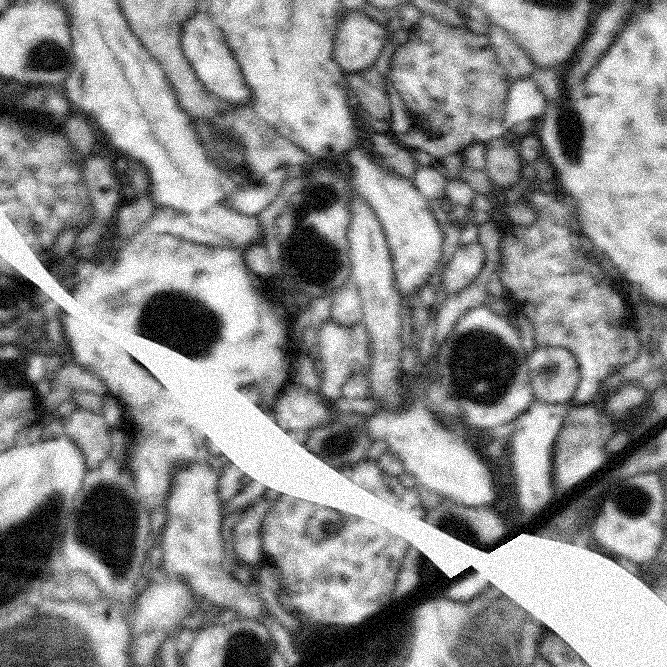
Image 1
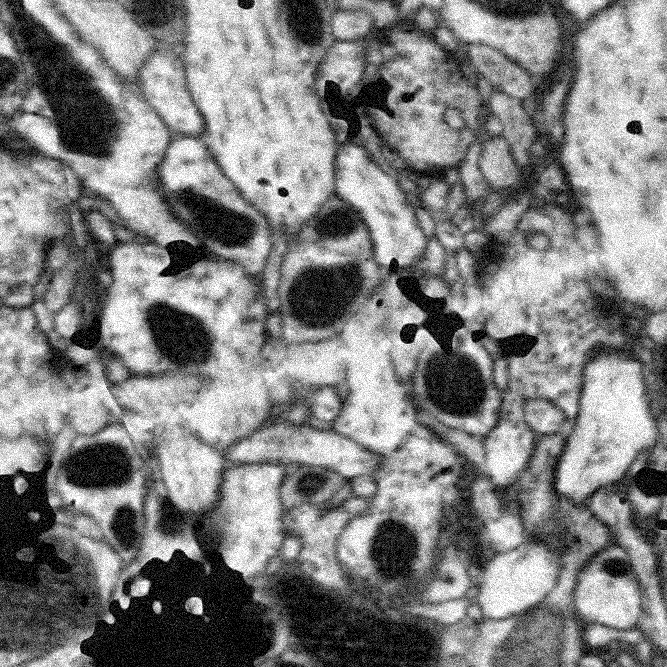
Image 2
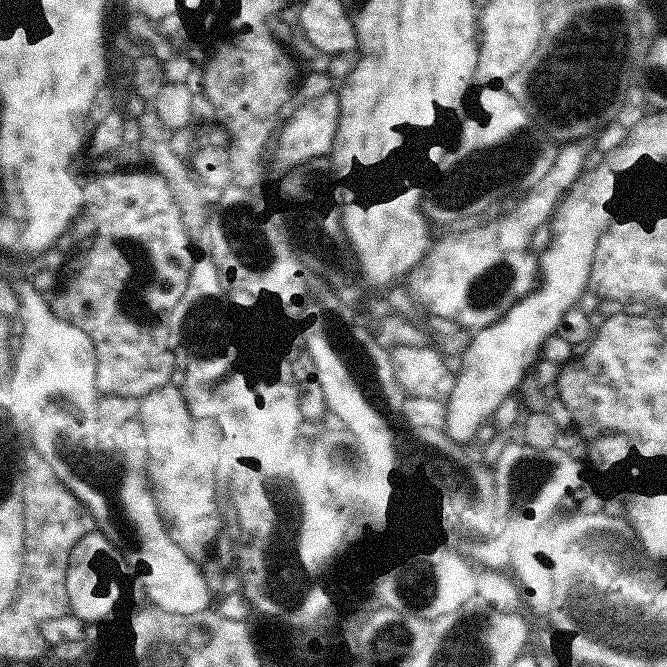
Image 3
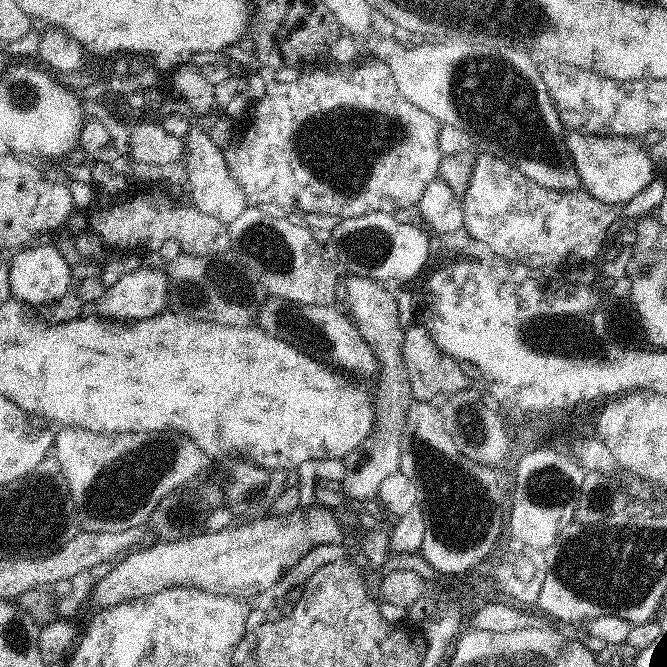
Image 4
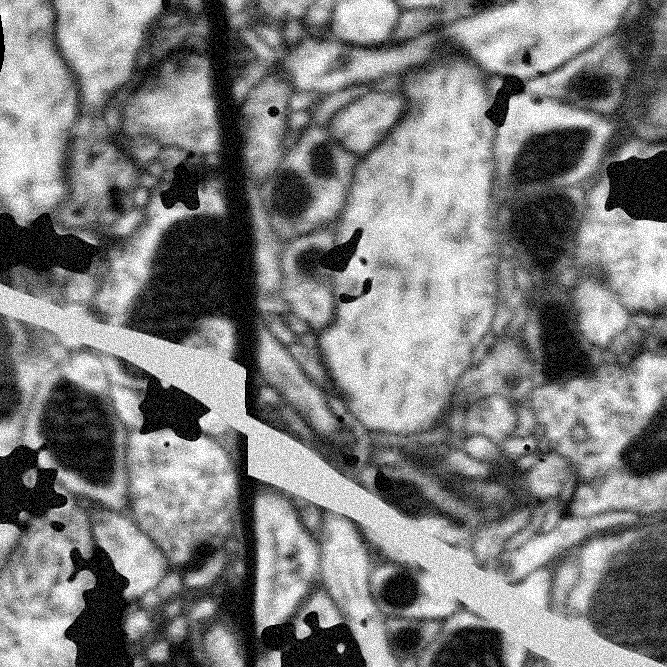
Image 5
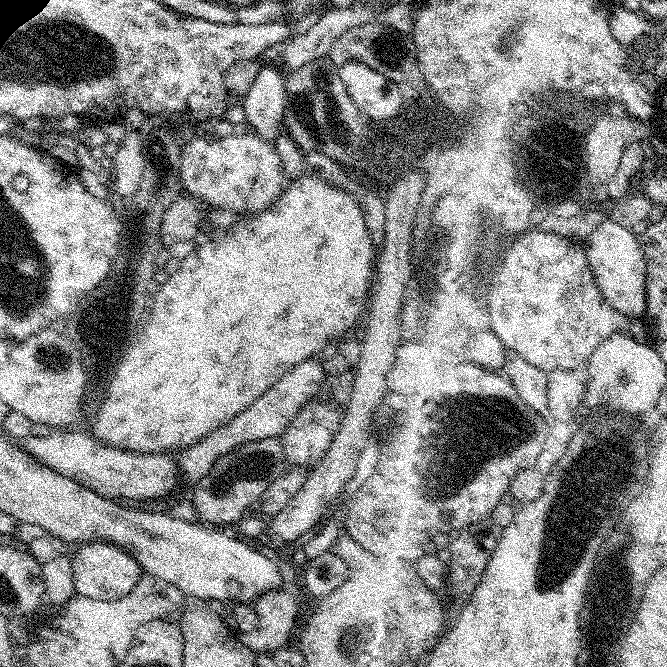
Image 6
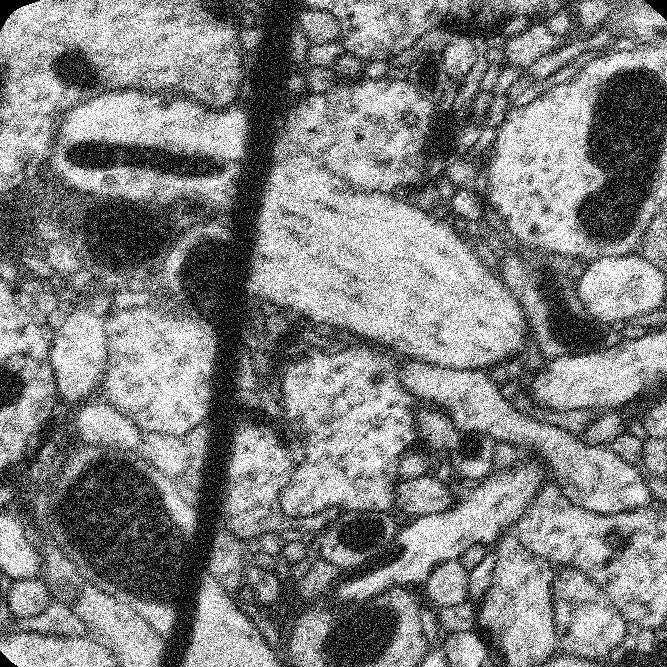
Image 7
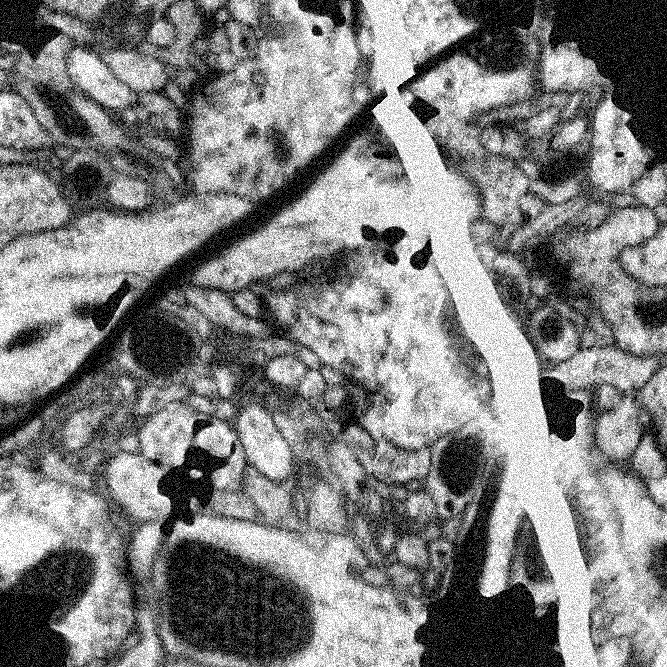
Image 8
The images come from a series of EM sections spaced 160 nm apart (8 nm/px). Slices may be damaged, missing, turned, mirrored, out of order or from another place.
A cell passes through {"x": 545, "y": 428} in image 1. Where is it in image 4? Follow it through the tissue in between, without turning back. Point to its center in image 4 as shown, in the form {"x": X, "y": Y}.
{"x": 442, "y": 209}

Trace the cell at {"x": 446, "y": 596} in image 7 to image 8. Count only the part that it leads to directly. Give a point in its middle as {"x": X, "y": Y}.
{"x": 618, "y": 433}

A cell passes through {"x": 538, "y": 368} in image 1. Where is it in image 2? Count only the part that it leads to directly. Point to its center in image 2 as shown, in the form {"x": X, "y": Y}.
{"x": 543, "y": 417}

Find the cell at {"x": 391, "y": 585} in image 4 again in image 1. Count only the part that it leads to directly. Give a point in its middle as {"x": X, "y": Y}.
{"x": 92, "y": 434}

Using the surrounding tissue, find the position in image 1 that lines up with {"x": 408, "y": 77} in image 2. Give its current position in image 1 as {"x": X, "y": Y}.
{"x": 419, "y": 49}

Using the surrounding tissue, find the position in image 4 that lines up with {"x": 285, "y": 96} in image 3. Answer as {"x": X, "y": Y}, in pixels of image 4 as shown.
{"x": 132, "y": 245}

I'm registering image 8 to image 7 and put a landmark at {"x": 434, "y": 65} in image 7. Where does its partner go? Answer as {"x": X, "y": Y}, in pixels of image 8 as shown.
{"x": 263, "y": 48}

